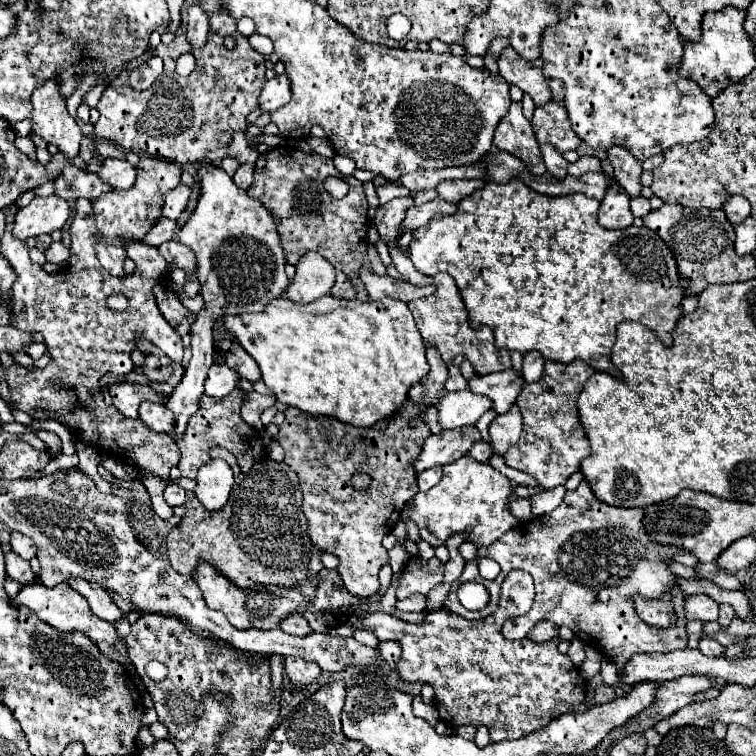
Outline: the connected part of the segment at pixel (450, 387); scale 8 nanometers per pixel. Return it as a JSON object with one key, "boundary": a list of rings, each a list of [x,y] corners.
{"boundary":[[[448,365],[449,378],[445,384],[448,392],[468,389],[468,381],[462,376],[458,367]]]}

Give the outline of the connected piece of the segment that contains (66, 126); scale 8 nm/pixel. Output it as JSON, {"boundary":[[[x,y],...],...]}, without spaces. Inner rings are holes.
{"boundary":[[[48,80],[32,94],[32,134],[40,136],[46,144],[58,146],[68,160],[78,154],[80,126],[66,110],[66,100],[58,94],[58,84]]]}

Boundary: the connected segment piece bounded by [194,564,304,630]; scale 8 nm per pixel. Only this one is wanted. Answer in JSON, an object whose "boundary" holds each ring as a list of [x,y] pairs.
{"boundary":[[[200,564],[196,568],[194,580],[198,582],[202,596],[212,610],[220,610],[226,614],[232,626],[236,628],[258,628],[258,630],[272,630],[278,628],[280,622],[298,610],[298,606],[304,602],[304,596],[296,588],[282,588],[282,586],[262,586],[256,584],[256,590],[240,590],[236,588],[228,578],[224,578],[220,572],[216,572],[210,564]]]}

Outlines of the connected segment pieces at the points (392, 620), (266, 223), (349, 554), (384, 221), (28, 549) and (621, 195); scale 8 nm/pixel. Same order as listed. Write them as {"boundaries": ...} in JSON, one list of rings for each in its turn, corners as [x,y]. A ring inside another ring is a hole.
{"boundaries":[[[[512,570],[502,582],[498,610],[492,616],[486,616],[482,620],[464,620],[462,616],[446,608],[424,612],[422,624],[410,624],[386,612],[370,612],[362,622],[358,622],[358,628],[374,632],[380,640],[398,640],[402,648],[402,656],[398,660],[400,680],[412,682],[412,676],[414,676],[420,684],[430,684],[434,688],[434,706],[438,708],[444,724],[454,726],[454,728],[464,726],[464,724],[474,724],[474,726],[482,724],[492,730],[492,742],[516,740],[546,726],[558,714],[586,710],[584,706],[586,680],[580,668],[576,668],[566,654],[560,654],[556,650],[560,636],[544,644],[536,644],[532,640],[510,642],[500,632],[504,620],[526,614],[532,606],[532,600],[534,600],[532,576],[524,570]]],[[[204,164],[200,166],[198,176],[202,184],[202,194],[194,214],[180,228],[178,240],[196,254],[204,310],[200,310],[192,326],[192,358],[180,384],[174,388],[166,402],[166,406],[176,416],[174,442],[180,440],[180,436],[184,434],[186,420],[198,410],[198,400],[204,394],[204,380],[208,368],[214,364],[212,326],[216,318],[228,314],[262,312],[264,306],[270,300],[280,298],[280,294],[288,286],[288,278],[284,272],[284,250],[272,214],[258,200],[240,190],[222,168]]],[[[406,402],[402,412],[372,428],[346,426],[334,418],[312,416],[298,408],[284,412],[286,420],[280,424],[276,440],[286,452],[284,462],[298,474],[308,536],[314,546],[340,558],[336,572],[354,596],[368,598],[378,592],[378,572],[388,564],[388,550],[382,546],[382,538],[394,530],[404,504],[418,493],[412,462],[432,432],[424,422],[412,428],[410,420],[422,412],[424,408]],[[356,472],[370,476],[372,482],[366,490],[352,486],[350,480]]],[[[412,196],[394,198],[394,200],[390,200],[388,204],[378,206],[376,216],[374,216],[374,226],[376,226],[382,242],[384,242],[384,244],[394,242],[400,252],[406,252],[406,250],[398,244],[398,238],[400,238],[400,234],[402,234],[402,220],[406,218],[406,210],[408,210],[412,204],[414,204],[414,202],[412,202]]],[[[12,532],[10,536],[12,536],[10,546],[22,560],[32,560],[36,556],[36,546],[34,546],[32,538],[28,538],[28,536],[20,534],[20,532]]],[[[612,182],[610,190],[606,192],[600,204],[598,224],[606,230],[620,230],[630,226],[632,222],[634,222],[634,216],[630,212],[630,198],[626,192],[622,192],[622,188],[616,182]]]]}

